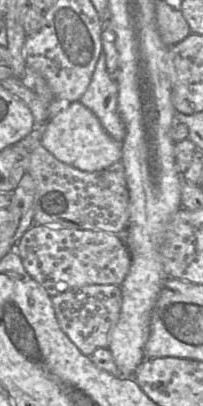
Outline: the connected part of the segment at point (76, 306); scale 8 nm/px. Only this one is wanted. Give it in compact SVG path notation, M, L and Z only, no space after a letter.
M87 285L51 297L60 328L86 356L98 348L108 348L111 332L118 320L121 289L118 285Z

